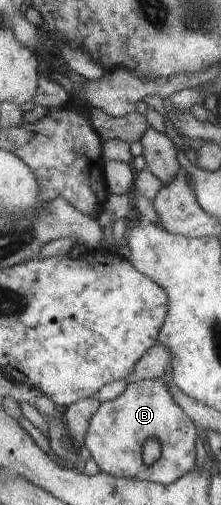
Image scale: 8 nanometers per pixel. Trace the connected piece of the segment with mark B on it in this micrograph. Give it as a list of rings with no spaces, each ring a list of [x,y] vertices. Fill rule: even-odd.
[[[150,379],[127,383],[120,396],[100,403],[90,419],[84,446],[91,452],[100,472],[119,479],[140,479],[152,481],[162,486],[171,485],[196,467],[196,437],[198,429],[193,420],[175,403],[163,380]],[[148,439],[156,439],[161,446],[161,455],[154,464],[145,465],[142,458],[143,444]]]

